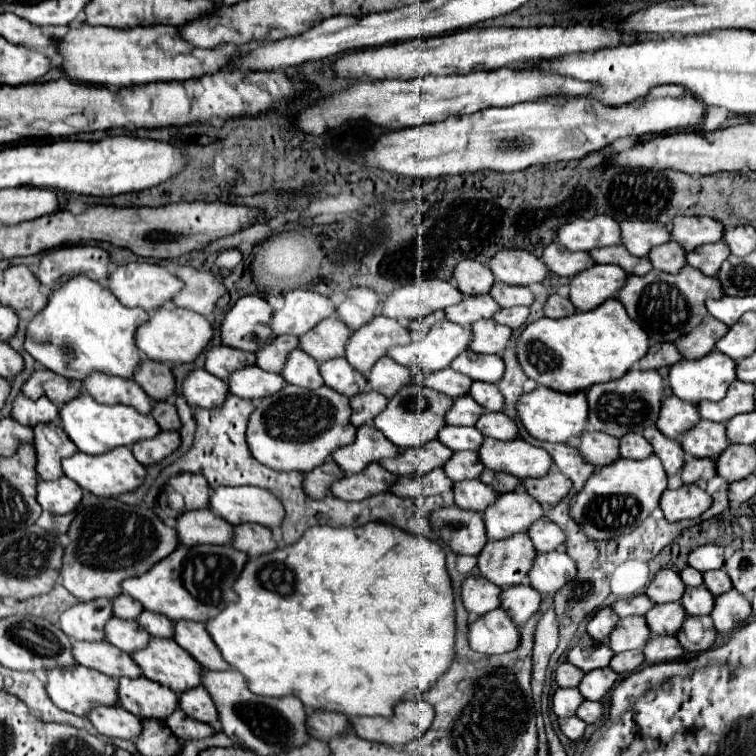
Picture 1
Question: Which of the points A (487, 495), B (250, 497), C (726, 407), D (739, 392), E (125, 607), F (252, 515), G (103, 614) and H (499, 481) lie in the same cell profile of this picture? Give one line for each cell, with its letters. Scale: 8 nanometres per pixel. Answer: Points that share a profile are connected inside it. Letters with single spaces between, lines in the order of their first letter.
A
B F
C D
E
G
H

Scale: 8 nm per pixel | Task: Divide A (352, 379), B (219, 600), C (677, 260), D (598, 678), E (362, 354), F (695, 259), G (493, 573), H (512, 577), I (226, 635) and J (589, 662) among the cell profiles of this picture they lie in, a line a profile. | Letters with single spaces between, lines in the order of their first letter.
A
B
C
D
E
F
G H
I
J

